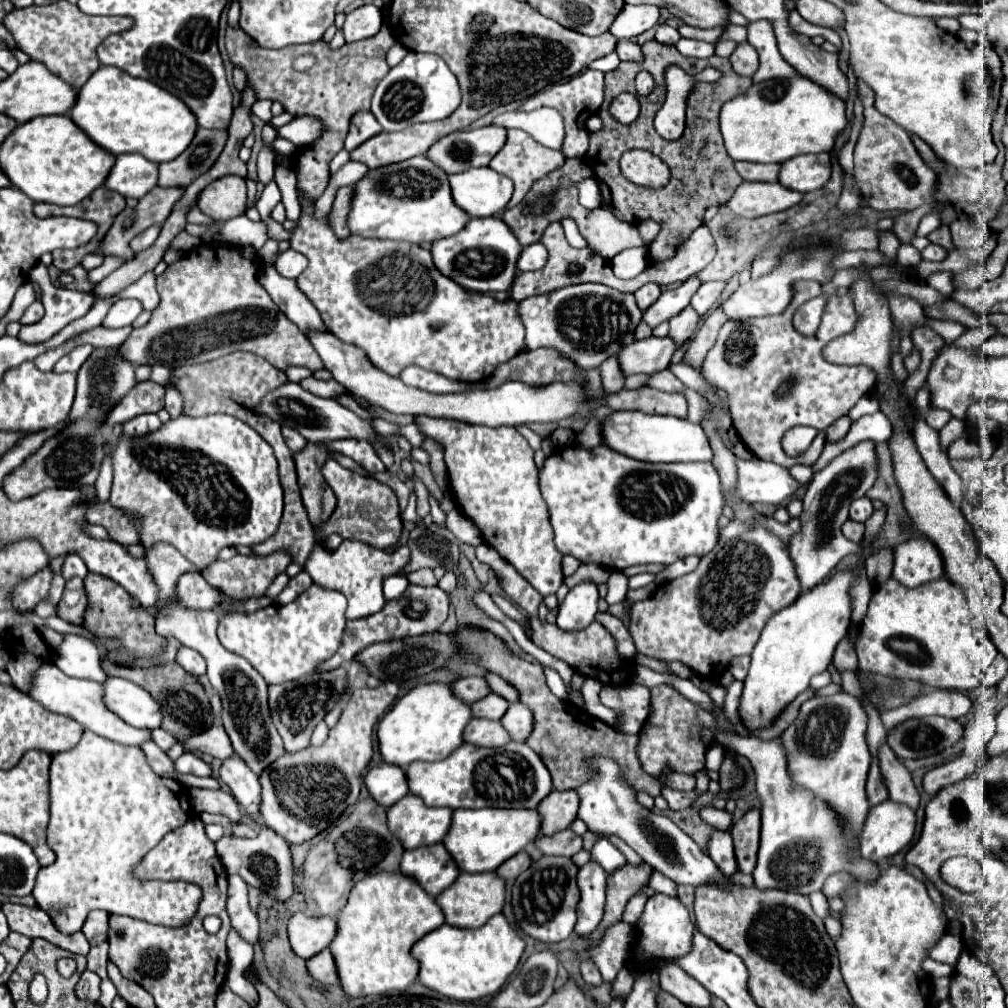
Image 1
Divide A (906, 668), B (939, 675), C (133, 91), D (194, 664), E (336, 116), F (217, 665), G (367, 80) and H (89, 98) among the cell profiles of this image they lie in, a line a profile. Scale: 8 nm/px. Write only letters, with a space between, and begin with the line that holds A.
A B
C H
D
E G
F

